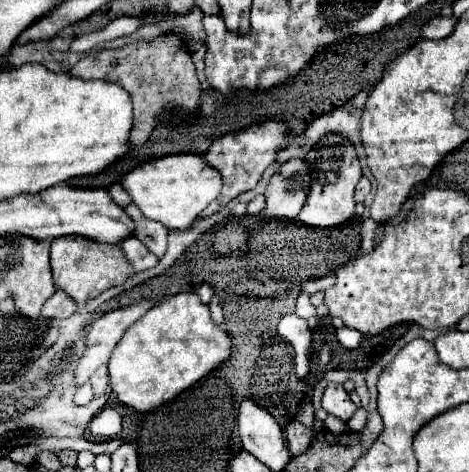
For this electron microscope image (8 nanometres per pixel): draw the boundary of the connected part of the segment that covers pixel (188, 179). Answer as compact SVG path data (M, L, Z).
M179 153L151 159L123 177L123 187L147 219L163 223L167 229L189 229L203 209L221 191L221 173L211 169L201 155Z

